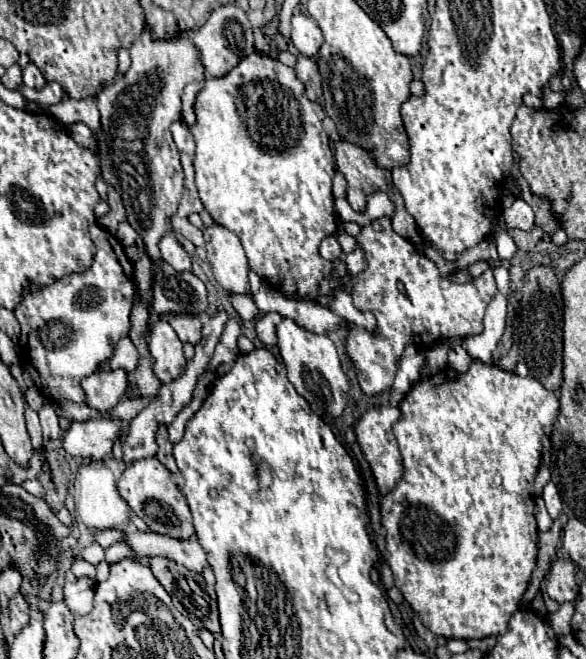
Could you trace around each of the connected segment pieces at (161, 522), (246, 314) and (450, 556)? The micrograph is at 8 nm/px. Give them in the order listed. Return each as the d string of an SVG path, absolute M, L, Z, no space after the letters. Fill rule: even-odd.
M156 456L132 462L118 480L118 492L152 532L168 534L172 538L190 538L194 534L188 502L172 482L172 474L168 472L168 468Z
M228 294L228 300L234 306L234 310L238 310L242 320L254 320L258 316L258 308L248 296L244 296L244 294Z
M478 360L470 364L470 368L460 374L452 368L440 370L440 374L432 374L428 378L422 378L412 386L412 390L404 396L400 402L400 420L394 424L394 436L400 446L402 462L404 462L404 474L402 480L396 484L394 490L382 496L380 500L380 514L382 514L382 526L386 528L386 544L388 544L388 564L394 572L396 588L404 594L404 598L410 602L414 612L420 616L422 624L432 630L438 636L444 638L486 638L486 636L498 636L508 628L510 616L518 610L522 594L528 586L530 574L536 566L536 540L538 540L538 528L534 518L534 476L540 466L540 452L542 452L542 436L552 432L552 422L558 416L558 398L554 392L546 390L538 380L534 378L520 378L514 372L506 372L498 366L486 366Z

